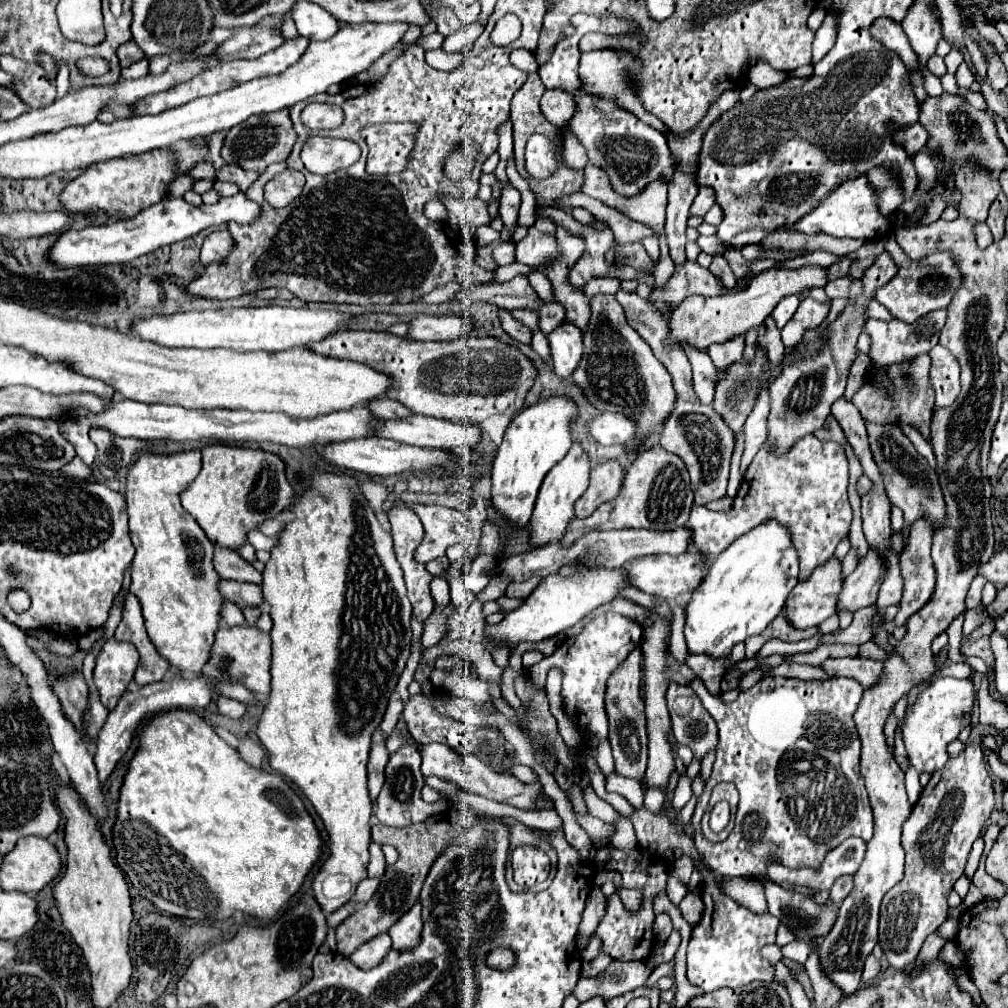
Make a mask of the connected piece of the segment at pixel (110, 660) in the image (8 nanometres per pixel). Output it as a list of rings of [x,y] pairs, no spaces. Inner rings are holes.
[[[115,639],[105,641],[95,667],[95,685],[101,693],[101,703],[111,711],[119,697],[131,683],[139,665],[139,653],[131,643],[119,643]]]

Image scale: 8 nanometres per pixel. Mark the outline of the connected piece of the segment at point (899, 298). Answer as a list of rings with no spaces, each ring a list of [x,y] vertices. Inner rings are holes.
[[[885,235],[887,247],[897,263],[897,275],[881,289],[877,289],[877,301],[889,309],[889,313],[905,323],[913,323],[919,317],[935,311],[935,309],[947,309],[951,303],[951,297],[959,289],[959,269],[955,267],[955,261],[951,255],[939,255],[933,253],[931,257],[925,257],[923,261],[911,261],[903,249],[899,249],[897,241],[891,235]]]

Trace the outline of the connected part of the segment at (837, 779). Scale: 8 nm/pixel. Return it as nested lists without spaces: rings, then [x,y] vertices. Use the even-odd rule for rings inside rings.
[[[763,677],[749,691],[739,693],[733,703],[723,703],[721,697],[713,697],[701,679],[691,683],[697,697],[711,717],[715,717],[719,729],[719,745],[717,759],[713,765],[713,773],[707,781],[703,795],[699,797],[692,816],[695,828],[694,842],[701,863],[707,869],[703,873],[704,904],[701,921],[691,931],[689,947],[687,947],[687,979],[691,985],[701,987],[705,993],[723,987],[743,987],[753,981],[771,983],[775,981],[775,965],[761,957],[761,949],[765,945],[775,943],[775,933],[780,925],[779,919],[771,913],[755,915],[749,909],[737,905],[721,891],[721,881],[725,875],[729,877],[761,877],[765,875],[767,863],[777,861],[791,869],[813,867],[819,869],[825,855],[841,845],[847,837],[861,837],[865,843],[873,837],[873,813],[867,797],[867,789],[863,777],[859,773],[859,755],[861,741],[853,723],[853,713],[861,701],[861,685],[851,681],[849,677],[837,677],[831,681],[799,681],[785,677]],[[731,781],[737,785],[741,795],[737,821],[729,837],[721,843],[711,843],[701,833],[701,819],[707,810],[711,797],[711,789],[721,783]]]

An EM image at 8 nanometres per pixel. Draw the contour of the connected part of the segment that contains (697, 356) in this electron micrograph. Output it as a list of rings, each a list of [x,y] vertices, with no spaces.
[[[685,349],[689,363],[693,367],[693,387],[697,397],[703,403],[711,403],[713,401],[713,391],[715,391],[715,381],[717,381],[717,369],[711,363],[711,359],[703,353],[703,351],[695,351],[695,349]]]

